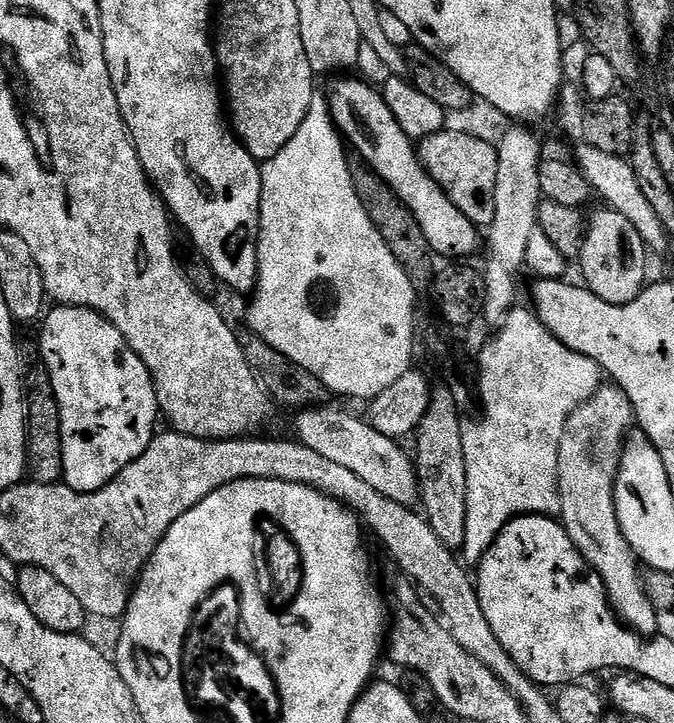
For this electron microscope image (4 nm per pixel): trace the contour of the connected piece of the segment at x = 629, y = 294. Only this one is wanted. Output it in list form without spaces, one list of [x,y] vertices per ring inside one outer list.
[[[600,206],[592,220],[590,216],[578,261],[585,276],[585,285],[594,294],[598,294],[598,298],[607,304],[634,302],[634,298],[638,298],[638,294],[644,291],[649,279],[648,256],[650,249],[642,242],[642,234],[638,234],[630,218],[622,218],[622,214],[607,206]]]

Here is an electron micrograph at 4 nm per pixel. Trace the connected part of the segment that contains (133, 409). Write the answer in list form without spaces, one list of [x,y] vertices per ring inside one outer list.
[[[56,306],[53,309],[42,320],[40,356],[56,392],[62,422],[62,480],[76,492],[93,492],[109,484],[150,446],[157,431],[156,387],[142,358],[130,350],[126,338],[105,316],[99,316],[89,308]]]

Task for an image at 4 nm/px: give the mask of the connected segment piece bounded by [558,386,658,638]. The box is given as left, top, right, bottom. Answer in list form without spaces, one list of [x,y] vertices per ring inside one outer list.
[[[602,386],[586,403],[572,411],[558,448],[558,519],[566,534],[570,534],[570,542],[578,546],[578,554],[582,554],[598,578],[602,578],[613,612],[632,631],[652,638],[658,633],[657,611],[650,598],[646,598],[641,565],[622,534],[616,513],[616,479],[624,441],[633,428],[630,398],[615,386]]]

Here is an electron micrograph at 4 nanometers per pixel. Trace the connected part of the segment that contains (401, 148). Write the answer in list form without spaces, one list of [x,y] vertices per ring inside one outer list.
[[[348,78],[333,79],[336,81],[332,89],[326,92],[328,109],[336,131],[347,141],[351,151],[374,169],[382,182],[386,182],[390,190],[394,190],[394,194],[398,194],[400,201],[414,214],[433,253],[468,258],[482,244],[482,236],[476,225],[470,222],[470,218],[466,218],[466,214],[462,214],[462,210],[458,210],[458,206],[454,206],[454,202],[450,202],[438,182],[430,178],[420,162],[417,145],[404,133],[402,126],[398,126],[398,118],[390,114],[390,106],[386,106],[383,91],[377,90],[363,78],[344,79]]]

